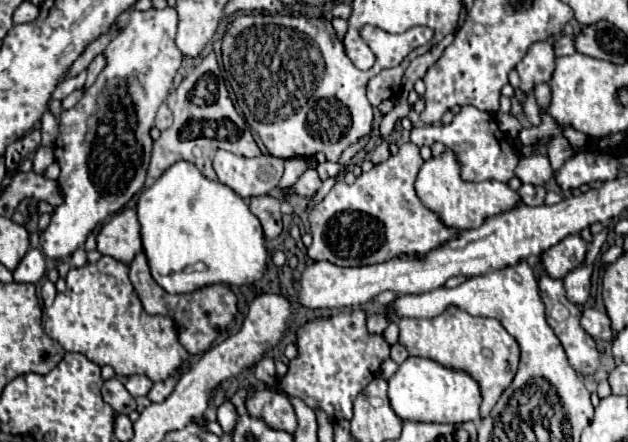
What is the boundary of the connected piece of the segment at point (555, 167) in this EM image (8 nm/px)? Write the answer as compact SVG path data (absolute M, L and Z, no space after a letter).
M564 136L560 138L549 137L549 141L545 147L553 173L557 172L562 164L574 154L572 146L570 146L570 143Z

